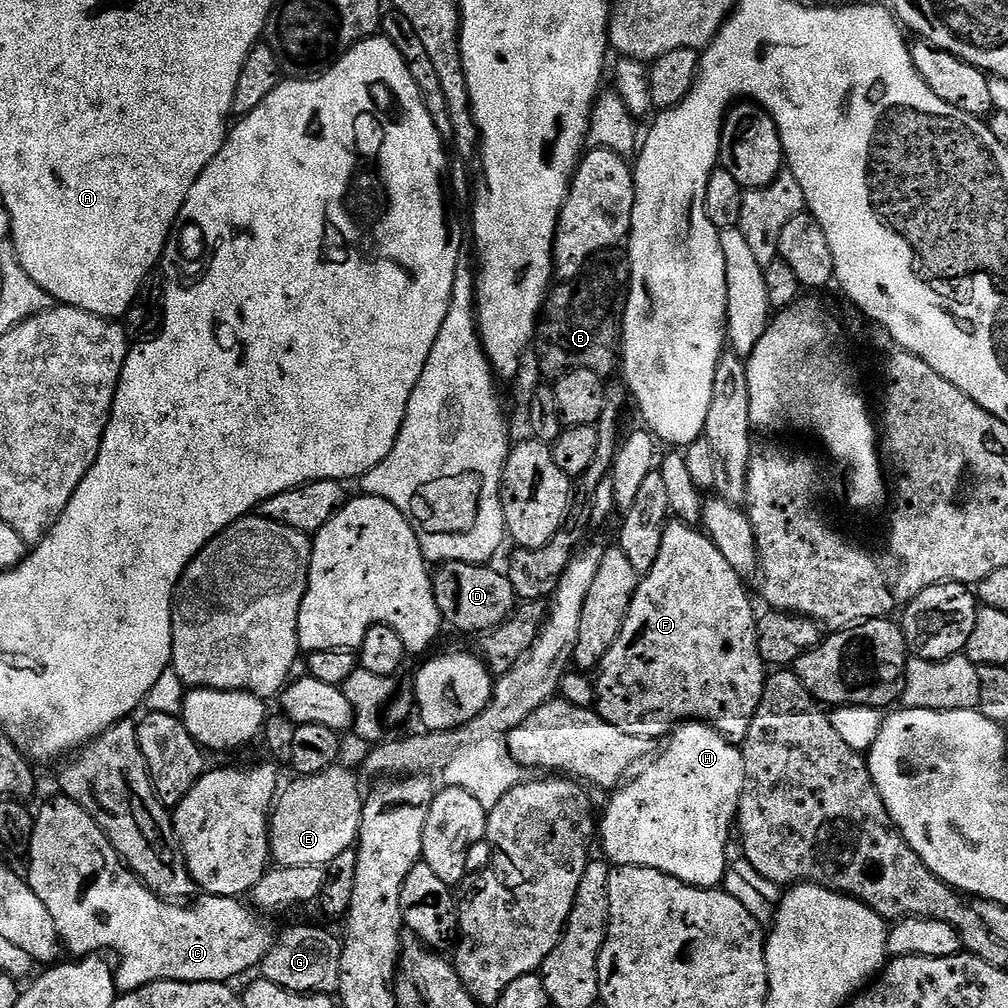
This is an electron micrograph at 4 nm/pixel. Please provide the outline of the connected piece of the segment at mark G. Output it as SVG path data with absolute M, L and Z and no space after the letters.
M296 924L279 933L276 943L261 962L258 972L261 977L274 986L282 986L287 992L322 992L332 994L340 986L340 963L342 962L342 944L324 928L315 928L312 924Z

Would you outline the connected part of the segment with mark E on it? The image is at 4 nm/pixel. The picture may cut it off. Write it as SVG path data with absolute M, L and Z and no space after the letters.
M340 767L293 779L293 784L279 793L270 813L270 856L279 867L327 866L342 850L355 845L360 835L364 796L355 774Z

